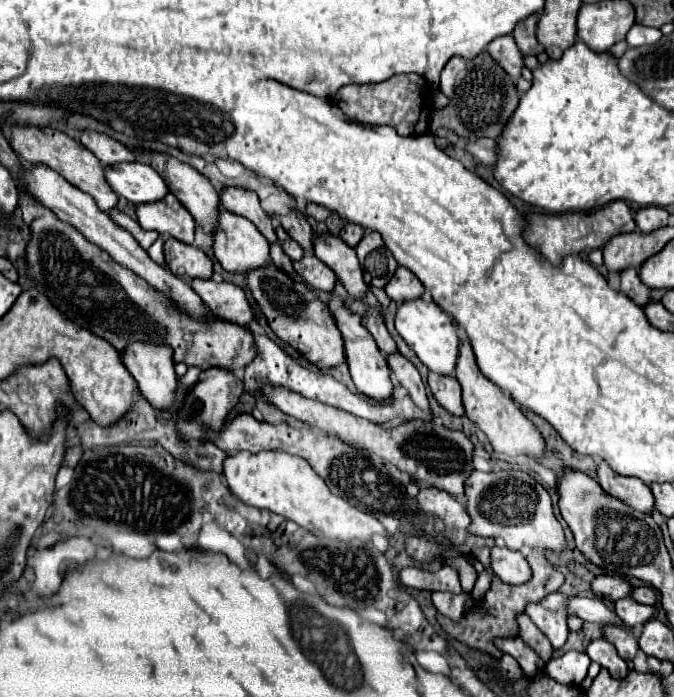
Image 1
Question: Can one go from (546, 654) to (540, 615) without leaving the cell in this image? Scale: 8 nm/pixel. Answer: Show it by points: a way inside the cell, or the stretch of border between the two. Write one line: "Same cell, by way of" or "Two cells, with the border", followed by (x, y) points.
Two cells, with the border (525, 613), (530, 617), (530, 620), (532, 620), (532, 622), (546, 635), (546, 638), (548, 638), (550, 644), (552, 645), (552, 648), (555, 651)

